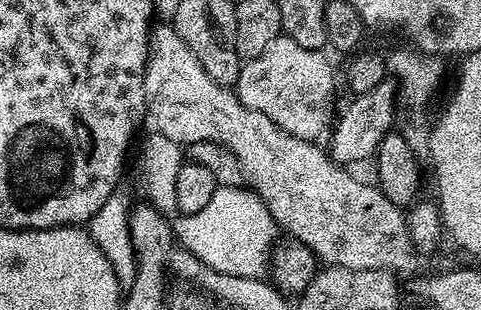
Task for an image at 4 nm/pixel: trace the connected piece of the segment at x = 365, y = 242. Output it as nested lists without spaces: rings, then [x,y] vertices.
[[[165,22],[152,29],[149,38],[148,64],[144,74],[146,123],[158,134],[173,140],[177,145],[195,143],[221,143],[239,160],[244,183],[263,200],[271,212],[278,229],[285,230],[292,239],[312,250],[325,266],[355,268],[356,270],[388,270],[398,276],[413,276],[418,273],[419,251],[407,232],[402,207],[391,204],[376,185],[368,186],[348,174],[330,158],[328,151],[319,148],[314,141],[291,136],[283,132],[273,120],[247,108],[239,100],[236,91],[219,85],[204,71],[195,56],[174,27]]]

